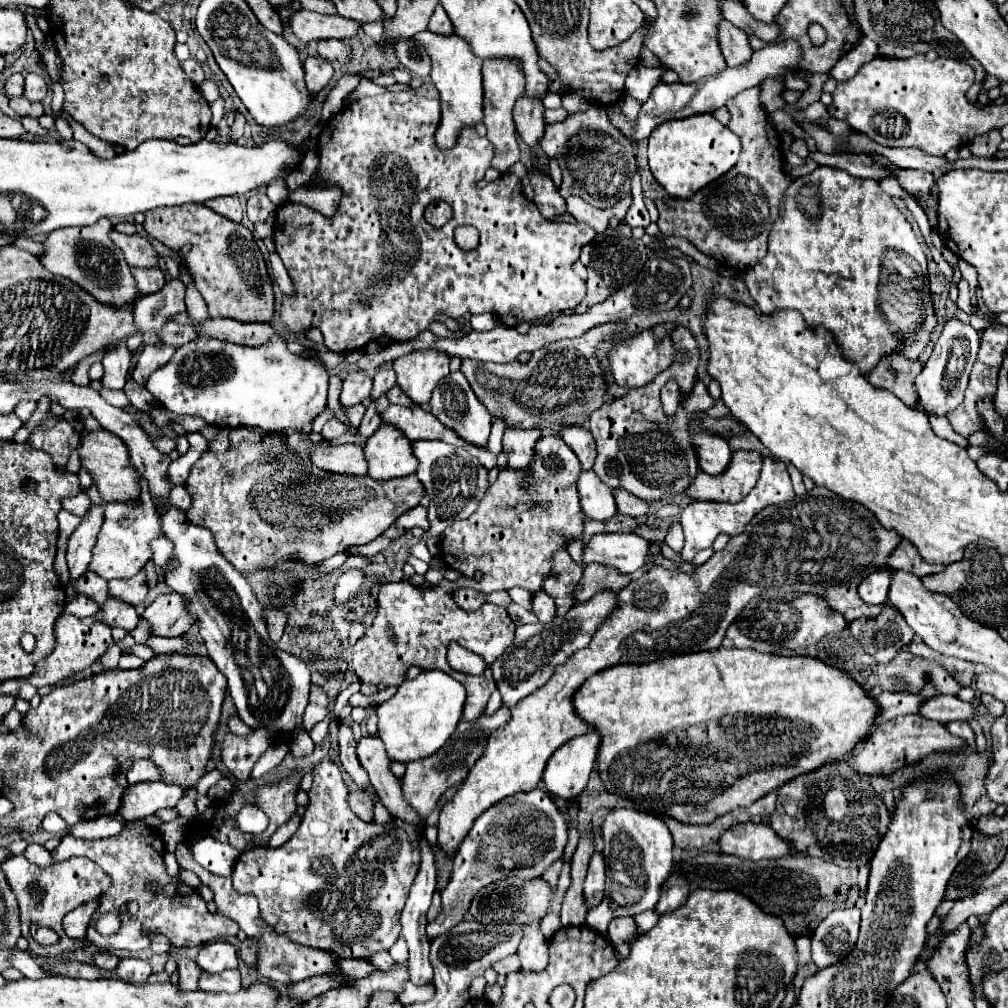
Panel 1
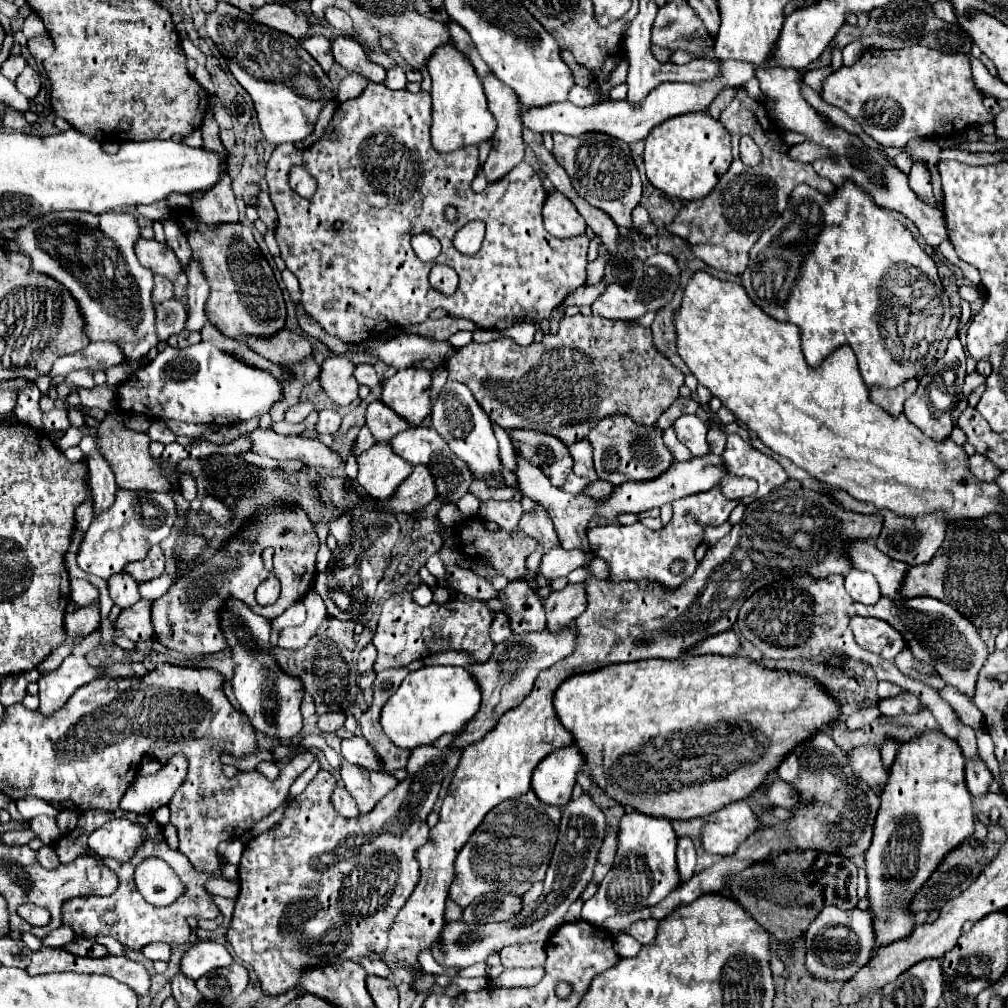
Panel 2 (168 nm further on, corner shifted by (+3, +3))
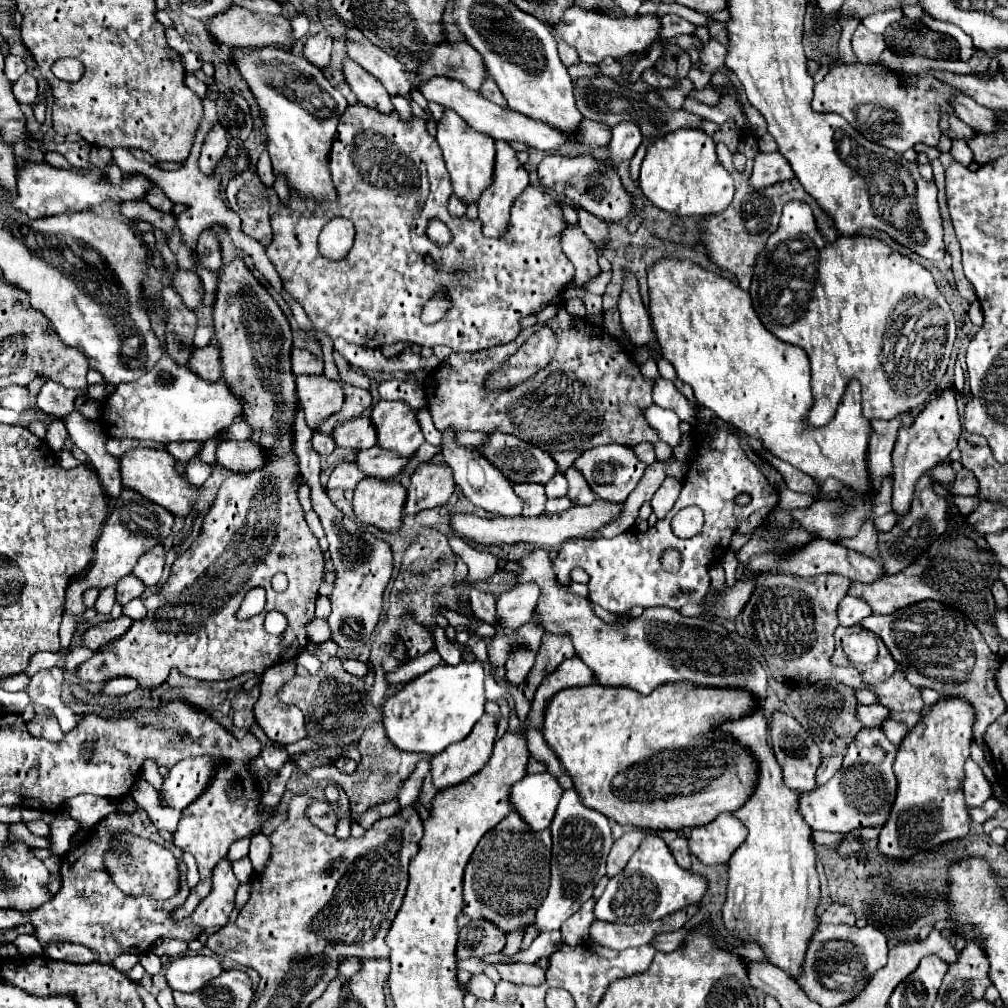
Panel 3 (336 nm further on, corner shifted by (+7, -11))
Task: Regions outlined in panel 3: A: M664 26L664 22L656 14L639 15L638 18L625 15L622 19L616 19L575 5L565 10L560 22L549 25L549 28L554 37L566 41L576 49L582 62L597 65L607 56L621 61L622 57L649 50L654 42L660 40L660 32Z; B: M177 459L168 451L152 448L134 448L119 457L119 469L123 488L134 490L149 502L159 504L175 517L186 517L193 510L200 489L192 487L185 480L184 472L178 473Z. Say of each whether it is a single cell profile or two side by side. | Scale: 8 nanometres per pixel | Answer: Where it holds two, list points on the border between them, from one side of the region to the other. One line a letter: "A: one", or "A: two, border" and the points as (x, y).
A: one
B: one

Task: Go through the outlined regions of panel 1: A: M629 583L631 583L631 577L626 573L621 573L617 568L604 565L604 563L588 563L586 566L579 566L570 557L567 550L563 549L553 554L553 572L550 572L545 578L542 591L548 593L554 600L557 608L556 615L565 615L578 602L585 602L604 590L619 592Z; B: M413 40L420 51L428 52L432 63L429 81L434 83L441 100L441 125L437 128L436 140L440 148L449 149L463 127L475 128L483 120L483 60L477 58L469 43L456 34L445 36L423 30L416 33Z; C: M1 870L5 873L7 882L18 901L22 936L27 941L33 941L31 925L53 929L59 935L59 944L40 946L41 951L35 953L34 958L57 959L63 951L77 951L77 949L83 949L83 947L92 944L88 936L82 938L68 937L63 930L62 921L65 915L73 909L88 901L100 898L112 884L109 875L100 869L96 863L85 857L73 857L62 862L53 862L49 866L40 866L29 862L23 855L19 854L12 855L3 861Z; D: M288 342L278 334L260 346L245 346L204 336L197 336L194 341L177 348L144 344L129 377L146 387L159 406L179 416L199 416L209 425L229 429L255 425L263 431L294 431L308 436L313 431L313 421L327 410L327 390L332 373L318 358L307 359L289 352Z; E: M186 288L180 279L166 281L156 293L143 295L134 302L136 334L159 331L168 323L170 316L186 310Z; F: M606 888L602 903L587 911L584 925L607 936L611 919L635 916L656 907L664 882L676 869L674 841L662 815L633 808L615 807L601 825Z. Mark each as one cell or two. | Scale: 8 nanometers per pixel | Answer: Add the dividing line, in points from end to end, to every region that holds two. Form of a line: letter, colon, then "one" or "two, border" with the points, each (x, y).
A: two, border (584, 566), (581, 578), (573, 591), (573, 596), (577, 602)
B: one
C: one
D: two, border (176, 348), (170, 358), (148, 377), (145, 385)
E: one
F: one

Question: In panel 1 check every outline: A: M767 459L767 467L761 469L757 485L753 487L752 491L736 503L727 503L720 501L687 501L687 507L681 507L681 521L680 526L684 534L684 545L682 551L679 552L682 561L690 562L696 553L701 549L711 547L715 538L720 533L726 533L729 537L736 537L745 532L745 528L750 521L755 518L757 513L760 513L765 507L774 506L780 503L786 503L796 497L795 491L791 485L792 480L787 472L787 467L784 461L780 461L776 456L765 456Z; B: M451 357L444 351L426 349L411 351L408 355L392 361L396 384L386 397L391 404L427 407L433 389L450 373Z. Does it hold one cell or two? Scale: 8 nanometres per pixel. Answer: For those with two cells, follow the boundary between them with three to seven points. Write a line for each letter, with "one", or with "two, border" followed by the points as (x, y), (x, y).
A: one
B: two, border (396, 383), (405, 395), (413, 404)

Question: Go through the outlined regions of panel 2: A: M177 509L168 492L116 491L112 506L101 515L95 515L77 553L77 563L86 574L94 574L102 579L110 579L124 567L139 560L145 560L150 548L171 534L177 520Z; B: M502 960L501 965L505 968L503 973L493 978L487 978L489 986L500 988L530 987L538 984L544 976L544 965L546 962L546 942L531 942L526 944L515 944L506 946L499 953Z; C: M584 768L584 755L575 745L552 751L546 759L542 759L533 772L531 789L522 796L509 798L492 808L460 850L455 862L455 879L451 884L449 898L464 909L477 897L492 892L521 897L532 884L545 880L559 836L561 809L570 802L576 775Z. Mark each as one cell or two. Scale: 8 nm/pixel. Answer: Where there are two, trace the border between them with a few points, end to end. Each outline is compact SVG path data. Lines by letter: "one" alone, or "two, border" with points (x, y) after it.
A: one
B: two, border (542, 967), (514, 967), (505, 969)
C: two, border (531, 789), (544, 804), (556, 805), (560, 809)

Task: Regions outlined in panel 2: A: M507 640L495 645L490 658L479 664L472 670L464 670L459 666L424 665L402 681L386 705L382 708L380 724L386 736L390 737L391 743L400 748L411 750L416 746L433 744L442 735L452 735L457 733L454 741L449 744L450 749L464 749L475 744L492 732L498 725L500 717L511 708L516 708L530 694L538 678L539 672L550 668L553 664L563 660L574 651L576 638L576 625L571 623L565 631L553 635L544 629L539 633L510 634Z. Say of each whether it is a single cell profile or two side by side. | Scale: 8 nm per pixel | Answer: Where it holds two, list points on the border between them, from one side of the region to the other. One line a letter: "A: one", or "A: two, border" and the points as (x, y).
A: two, border (472, 672), (481, 692), (481, 702), (479, 709), (458, 734)

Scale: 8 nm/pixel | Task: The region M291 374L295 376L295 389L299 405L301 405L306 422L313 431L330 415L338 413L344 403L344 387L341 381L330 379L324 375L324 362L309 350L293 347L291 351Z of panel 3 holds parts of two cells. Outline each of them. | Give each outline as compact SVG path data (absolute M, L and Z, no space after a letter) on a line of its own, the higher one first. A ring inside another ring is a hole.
M293 347L291 351L291 374L295 377L300 375L319 375L324 373L324 362L317 358L309 350Z
M324 373L295 377L295 389L306 422L313 431L343 407L345 394L341 381L330 379Z

